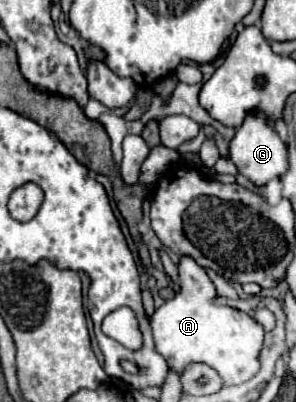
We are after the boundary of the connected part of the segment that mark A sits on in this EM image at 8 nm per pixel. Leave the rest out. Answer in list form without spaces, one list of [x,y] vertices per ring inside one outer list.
[[[180,257],[180,291],[174,299],[166,301],[152,315],[152,333],[156,351],[168,361],[172,369],[178,373],[192,361],[208,363],[218,371],[224,385],[238,385],[248,381],[260,369],[260,349],[264,329],[244,311],[216,305],[212,299],[216,297],[216,289],[206,275],[206,271],[192,259]]]

